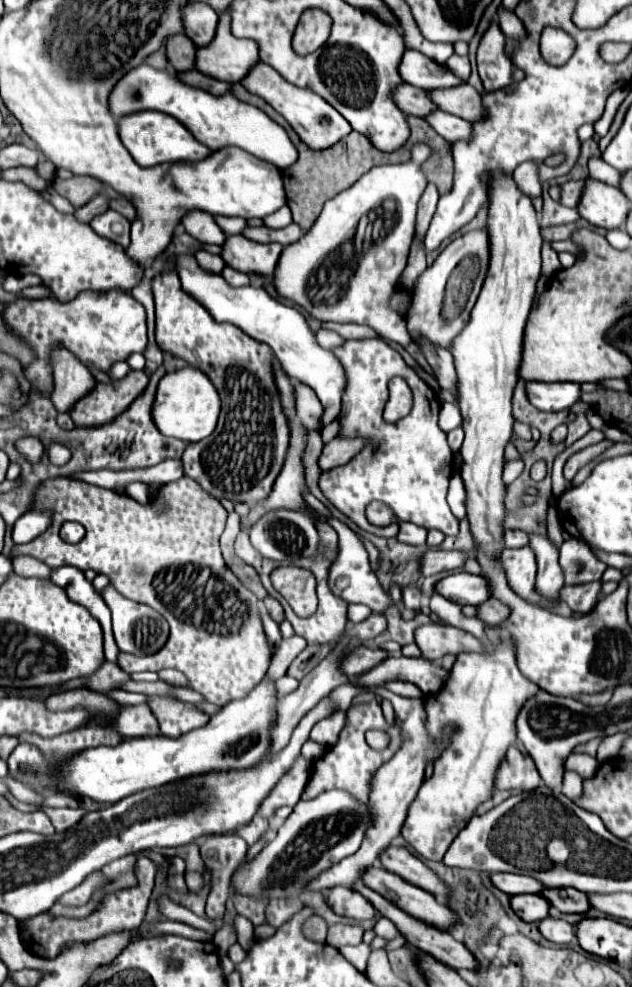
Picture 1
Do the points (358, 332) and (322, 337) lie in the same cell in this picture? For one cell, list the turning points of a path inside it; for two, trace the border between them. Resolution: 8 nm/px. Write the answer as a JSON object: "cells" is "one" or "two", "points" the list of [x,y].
{"cells":"two","points":[[321,329],[332,330],[333,332],[336,332],[339,336],[341,336],[341,338],[344,338],[346,341]]}

